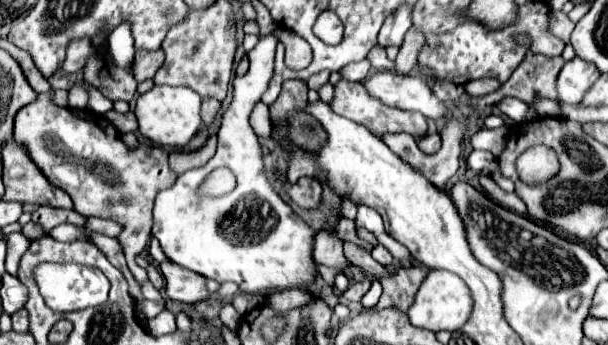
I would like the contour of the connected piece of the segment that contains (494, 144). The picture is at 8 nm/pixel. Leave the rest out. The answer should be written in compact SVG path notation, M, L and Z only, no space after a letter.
M481 128L479 132L475 132L471 136L471 146L475 150L489 150L493 152L495 156L499 156L503 152L503 146L505 146L505 138L507 138L507 128L495 128L495 130L487 130L487 128Z

